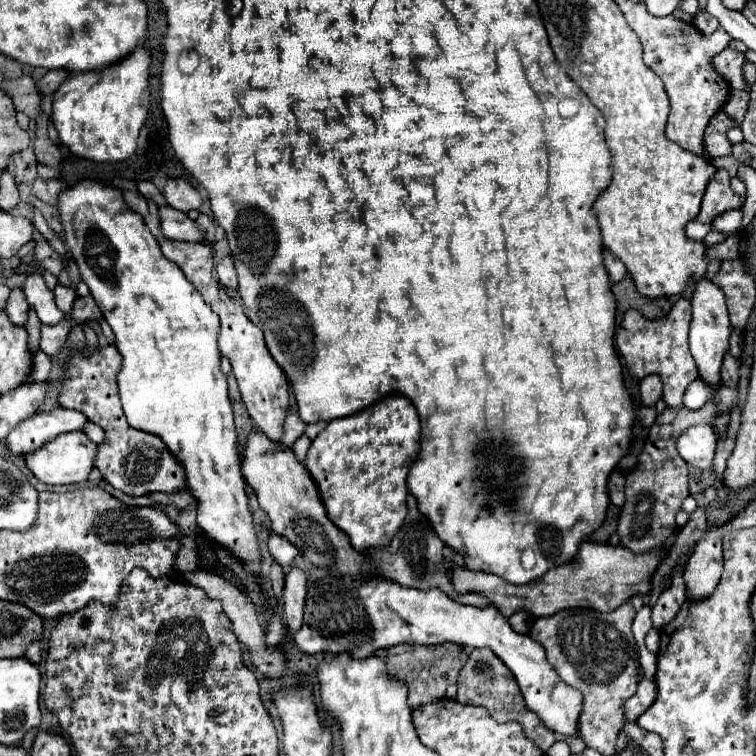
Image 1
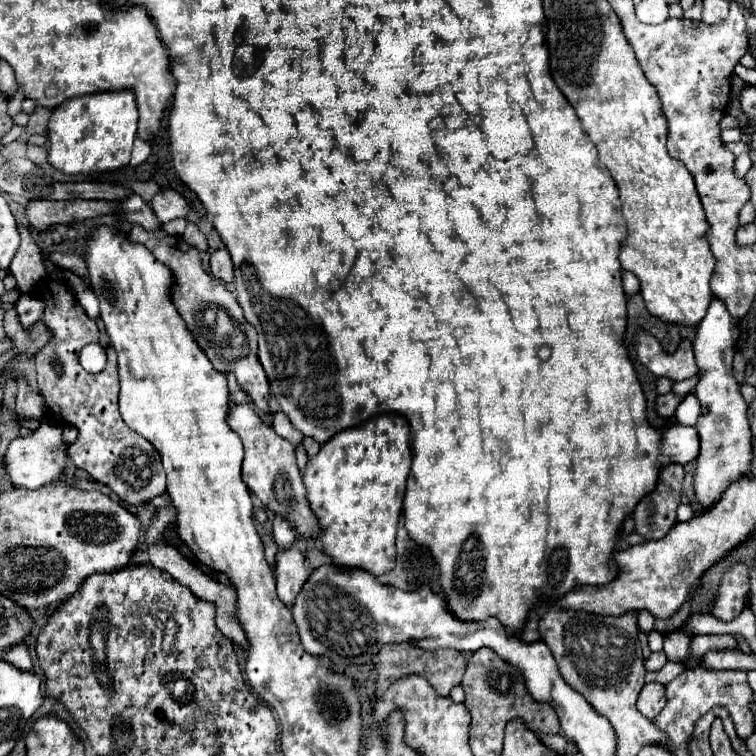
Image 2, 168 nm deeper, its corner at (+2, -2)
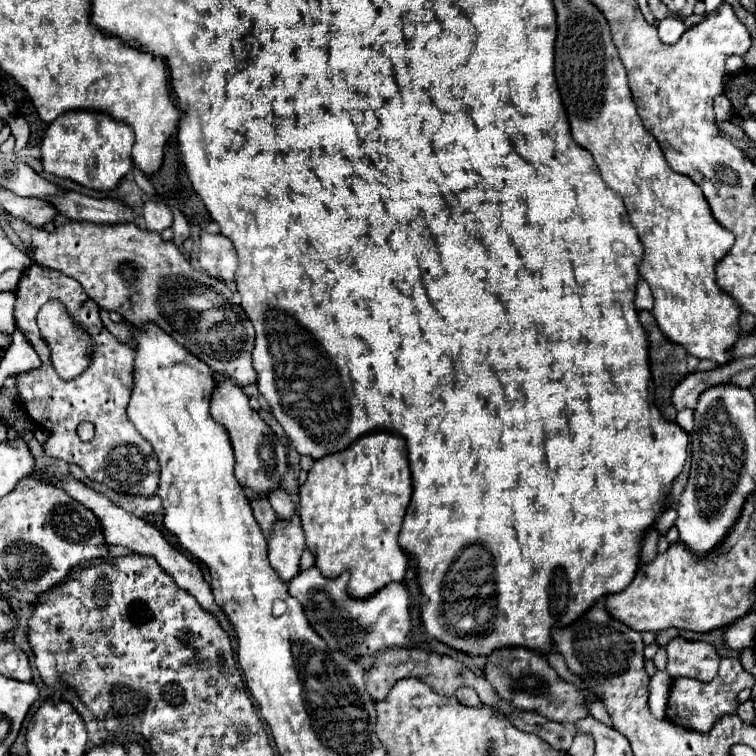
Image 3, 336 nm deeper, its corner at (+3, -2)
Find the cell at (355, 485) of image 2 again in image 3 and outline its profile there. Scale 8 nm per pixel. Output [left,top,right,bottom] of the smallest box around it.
[298,432,412,600]

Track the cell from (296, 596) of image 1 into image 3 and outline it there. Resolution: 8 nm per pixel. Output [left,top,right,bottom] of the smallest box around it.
[268,518,304,582]

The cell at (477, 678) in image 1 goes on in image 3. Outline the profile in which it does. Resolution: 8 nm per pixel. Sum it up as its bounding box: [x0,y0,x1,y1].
[484,648,590,722]

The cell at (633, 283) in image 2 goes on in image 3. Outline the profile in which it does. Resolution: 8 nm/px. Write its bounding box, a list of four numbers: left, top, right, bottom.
[636,280,654,310]

